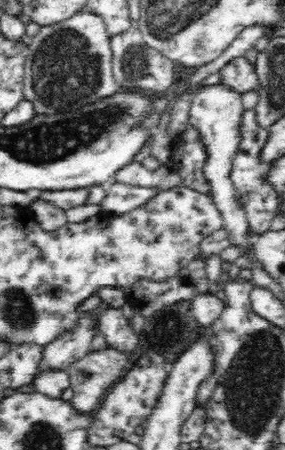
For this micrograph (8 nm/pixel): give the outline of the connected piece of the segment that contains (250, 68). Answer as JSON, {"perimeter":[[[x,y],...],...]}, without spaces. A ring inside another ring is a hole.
{"perimeter":[[[245,54],[233,57],[218,71],[220,72],[219,84],[232,91],[243,94],[256,90],[259,86],[255,64]]]}

